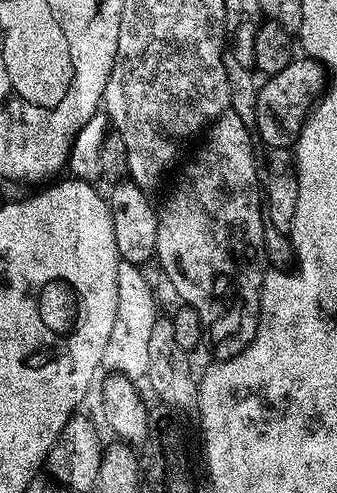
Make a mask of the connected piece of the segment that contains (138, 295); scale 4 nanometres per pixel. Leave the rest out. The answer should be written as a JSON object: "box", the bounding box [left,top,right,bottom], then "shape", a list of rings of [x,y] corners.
{"box":[106,263,158,379],"shape":[[[118,263],[118,311],[114,315],[114,331],[110,331],[110,343],[106,354],[109,362],[117,365],[123,376],[140,379],[148,372],[150,363],[150,335],[154,332],[154,323],[158,319],[156,290],[145,277],[141,266]]]}

